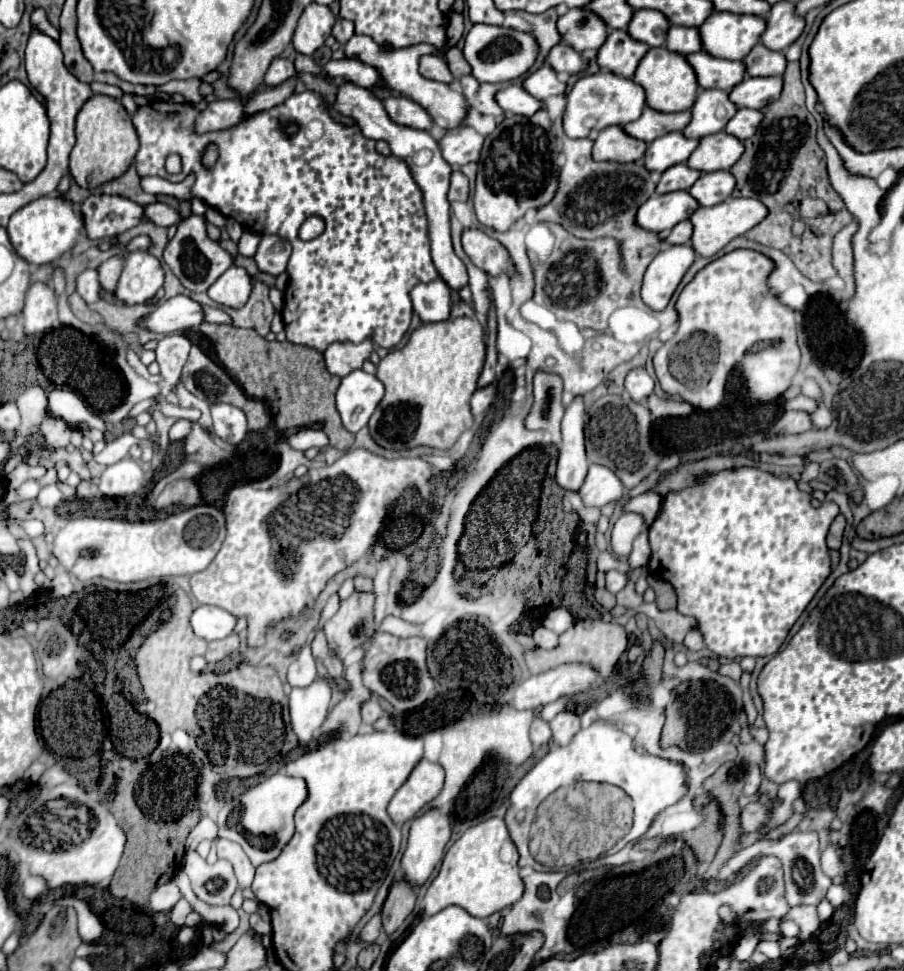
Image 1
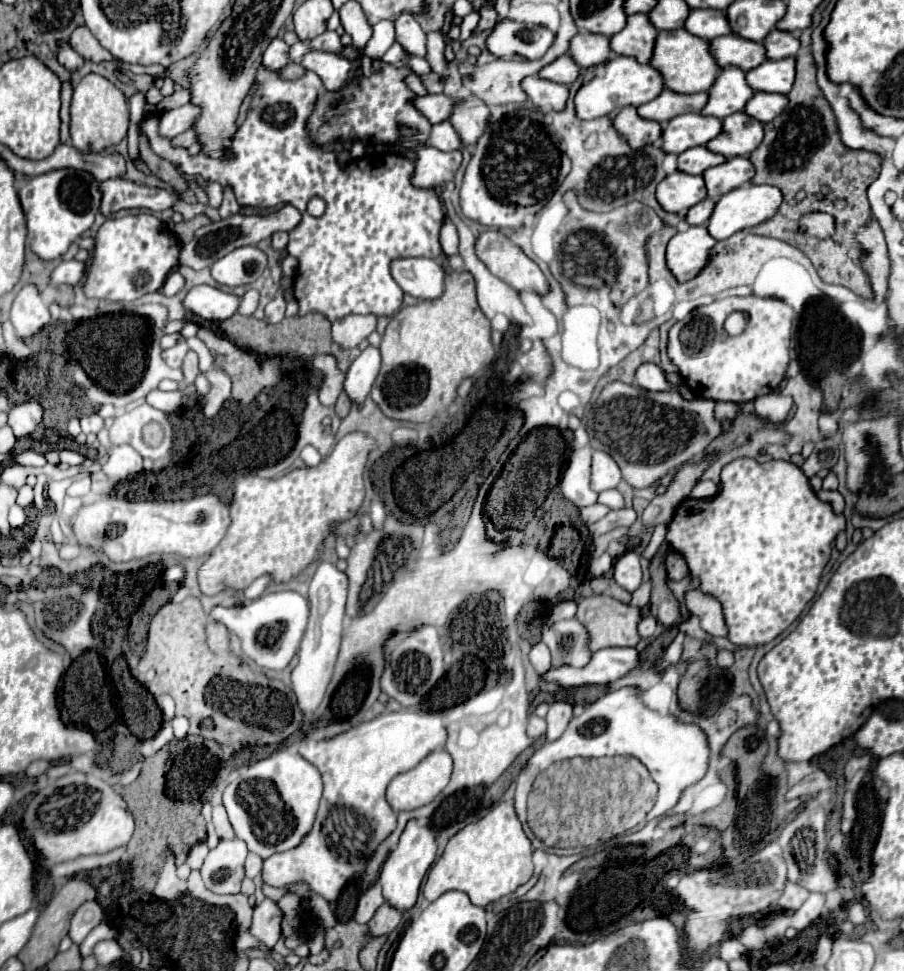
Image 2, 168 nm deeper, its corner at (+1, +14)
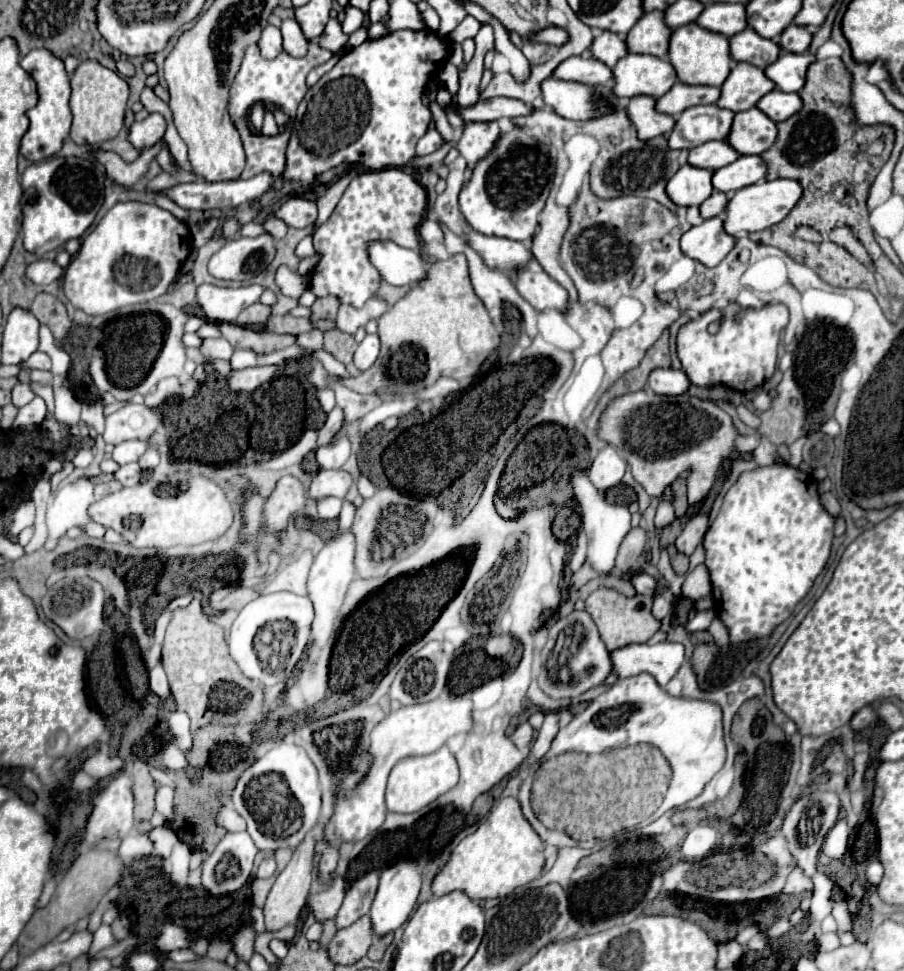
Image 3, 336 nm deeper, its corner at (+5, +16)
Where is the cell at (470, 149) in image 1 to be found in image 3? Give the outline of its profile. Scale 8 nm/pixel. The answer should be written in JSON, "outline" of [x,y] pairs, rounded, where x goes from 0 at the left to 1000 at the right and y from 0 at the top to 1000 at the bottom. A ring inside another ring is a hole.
{"outline":[[[475,132],[472,138],[461,146],[461,154],[459,154],[459,161],[466,163],[466,161],[472,161],[477,157],[481,157],[486,150],[490,148],[490,142],[488,138],[481,134],[481,132]]]}

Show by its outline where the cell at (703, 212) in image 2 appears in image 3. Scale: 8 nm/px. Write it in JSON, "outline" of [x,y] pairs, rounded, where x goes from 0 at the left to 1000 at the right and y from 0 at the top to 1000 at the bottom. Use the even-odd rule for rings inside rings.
{"outline":[[[791,196],[791,198],[775,210],[775,222],[778,222],[778,225],[789,225],[789,222],[800,220],[802,214],[804,214],[804,208],[806,208],[804,200]]]}

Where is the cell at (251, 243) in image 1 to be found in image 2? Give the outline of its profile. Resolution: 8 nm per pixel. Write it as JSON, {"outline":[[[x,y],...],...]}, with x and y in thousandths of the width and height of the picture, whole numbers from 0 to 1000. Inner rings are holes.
{"outline":[[[313,212],[311,216],[298,220],[298,222],[269,222],[269,220],[258,220],[251,227],[242,227],[236,229],[233,233],[225,233],[220,237],[216,237],[213,245],[200,253],[198,257],[198,272],[209,274],[213,278],[222,278],[222,276],[231,276],[236,274],[242,266],[247,266],[249,262],[253,262],[256,257],[264,255],[264,253],[282,253],[289,247],[302,243],[309,237],[322,237],[329,229],[331,229],[333,220],[329,216],[324,216],[324,212]]]}

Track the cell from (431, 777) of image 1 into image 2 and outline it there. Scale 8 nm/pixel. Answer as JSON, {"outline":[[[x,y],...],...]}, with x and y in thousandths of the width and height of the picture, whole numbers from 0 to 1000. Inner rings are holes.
{"outline":[[[481,772],[452,795],[439,797],[428,809],[428,826],[437,836],[459,834],[475,828],[497,805],[499,779]]]}

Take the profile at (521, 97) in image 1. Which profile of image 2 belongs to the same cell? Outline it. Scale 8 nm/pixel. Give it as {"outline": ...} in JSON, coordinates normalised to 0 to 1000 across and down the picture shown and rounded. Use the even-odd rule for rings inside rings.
{"outline":[[[583,78],[576,84],[576,91],[581,93],[581,97],[587,101],[587,105],[594,111],[610,111],[610,113],[623,113],[625,111],[625,103],[629,99],[627,89],[616,87],[616,84],[607,84],[594,78]]]}

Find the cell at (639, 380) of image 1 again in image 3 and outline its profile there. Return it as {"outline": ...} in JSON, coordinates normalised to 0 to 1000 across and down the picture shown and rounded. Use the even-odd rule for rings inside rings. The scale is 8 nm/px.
{"outline":[[[729,379],[722,381],[718,387],[718,400],[725,406],[733,408],[753,408],[760,406],[764,400],[764,391],[756,381],[744,381],[744,379]]]}

